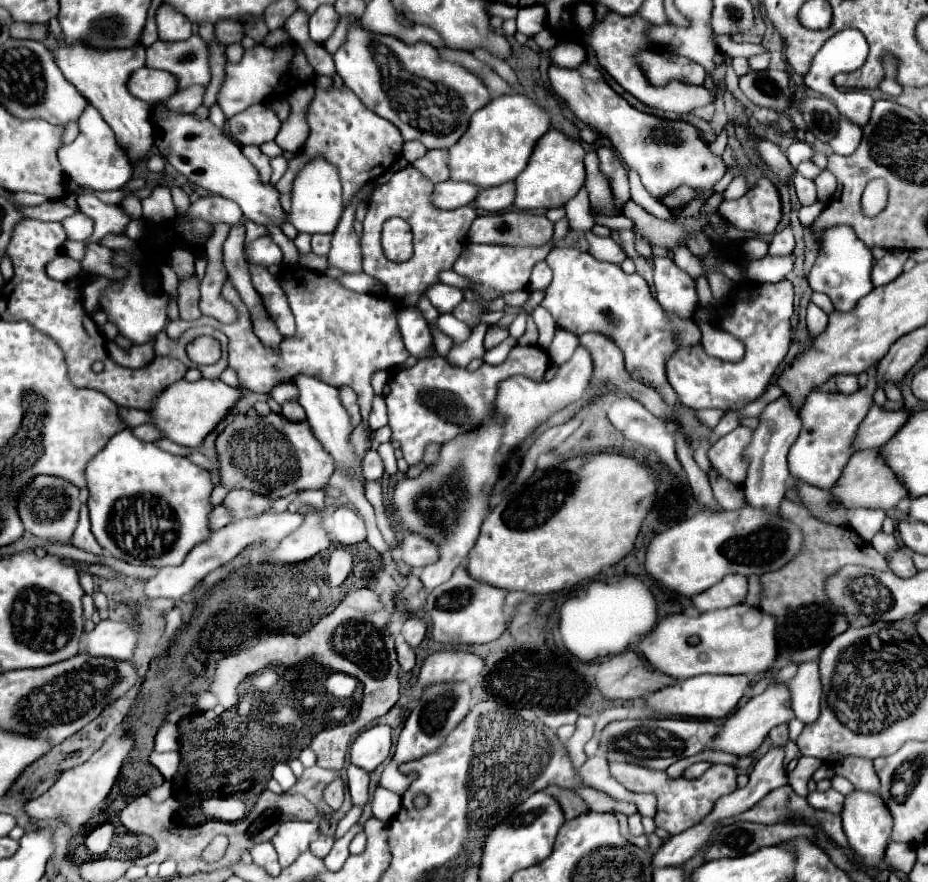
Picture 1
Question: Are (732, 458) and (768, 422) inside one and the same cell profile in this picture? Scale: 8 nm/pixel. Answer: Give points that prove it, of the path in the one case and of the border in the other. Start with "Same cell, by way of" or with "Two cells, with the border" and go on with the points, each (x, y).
Two cells, with the border (742, 486), (743, 482), (745, 482), (748, 466), (747, 459), (743, 456), (743, 450), (746, 448), (746, 445), (749, 445), (753, 431)

